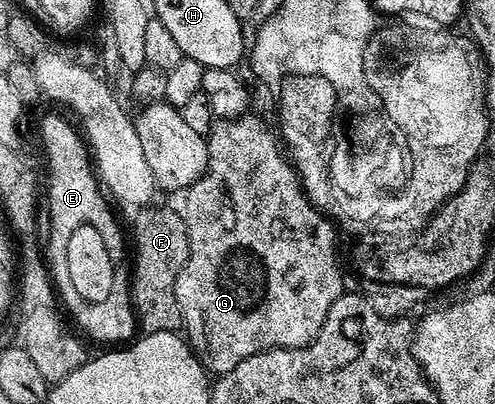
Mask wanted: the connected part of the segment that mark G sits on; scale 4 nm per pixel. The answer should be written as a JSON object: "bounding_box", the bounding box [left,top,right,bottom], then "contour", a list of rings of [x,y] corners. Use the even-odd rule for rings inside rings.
{"bounding_box":[175,114,345,374],"contour":[[[244,114],[233,120],[216,119],[212,123],[211,131],[206,135],[208,162],[205,174],[197,182],[189,185],[182,197],[184,200],[181,215],[189,234],[189,258],[181,274],[177,274],[175,283],[177,306],[181,306],[182,331],[185,333],[185,339],[191,345],[191,351],[195,353],[199,363],[211,374],[222,374],[233,370],[237,362],[243,362],[245,358],[270,348],[300,348],[309,343],[317,334],[317,330],[321,330],[329,314],[329,306],[333,306],[333,302],[337,302],[337,298],[345,292],[343,272],[339,269],[338,258],[335,257],[334,226],[323,217],[325,215],[320,209],[311,204],[310,199],[303,192],[299,175],[291,160],[285,155],[276,133],[272,129],[272,133],[267,129],[265,121],[251,115]]]}

